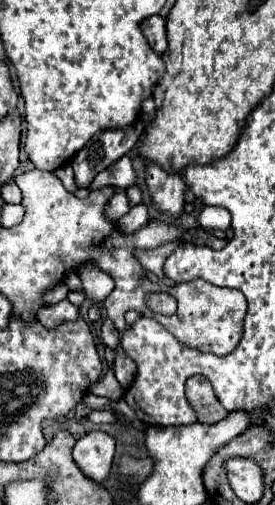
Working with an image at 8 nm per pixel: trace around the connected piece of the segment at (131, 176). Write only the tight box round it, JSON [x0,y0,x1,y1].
[91,155,137,189]

